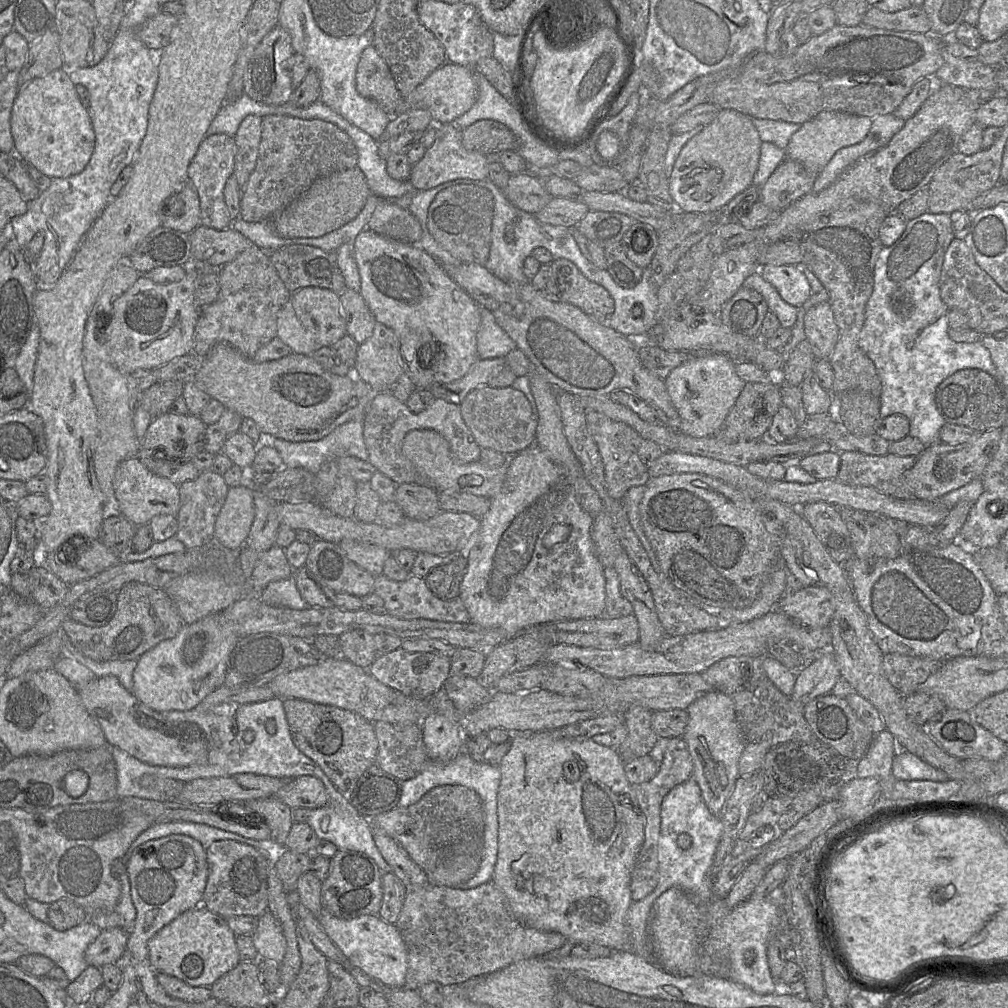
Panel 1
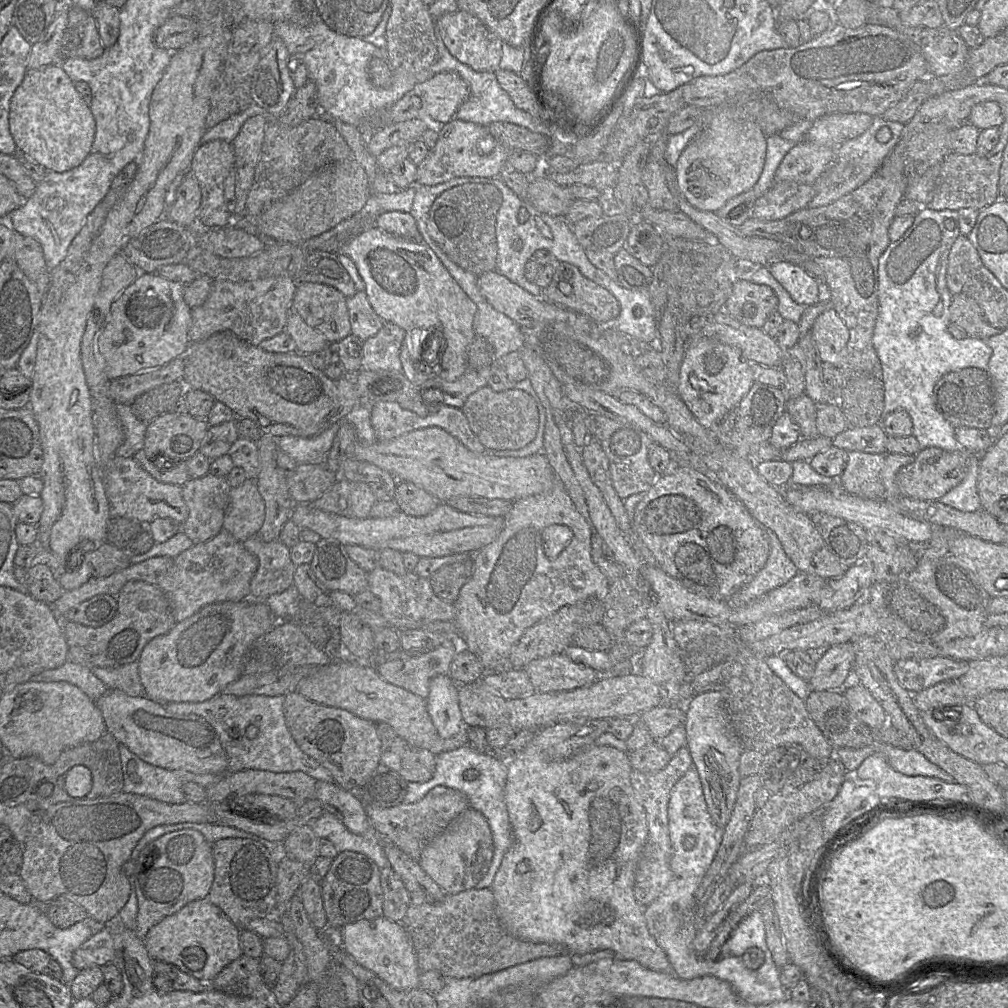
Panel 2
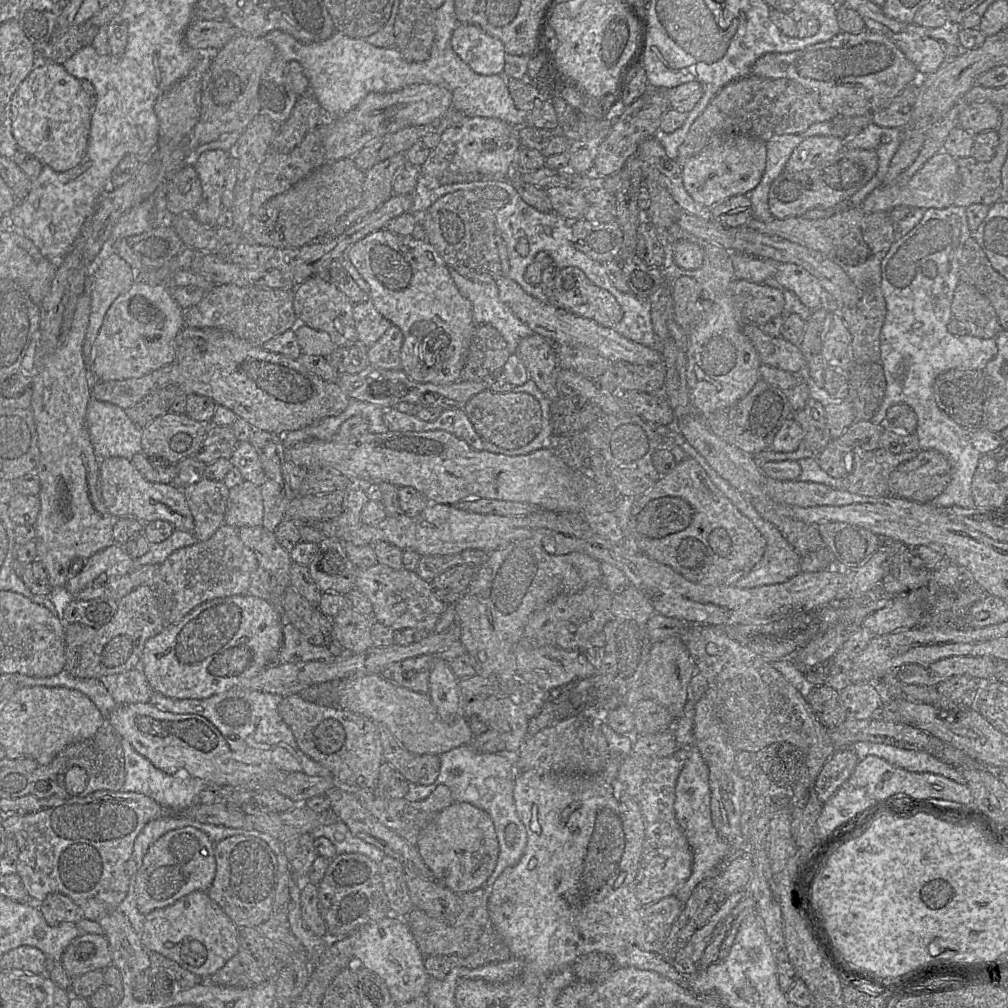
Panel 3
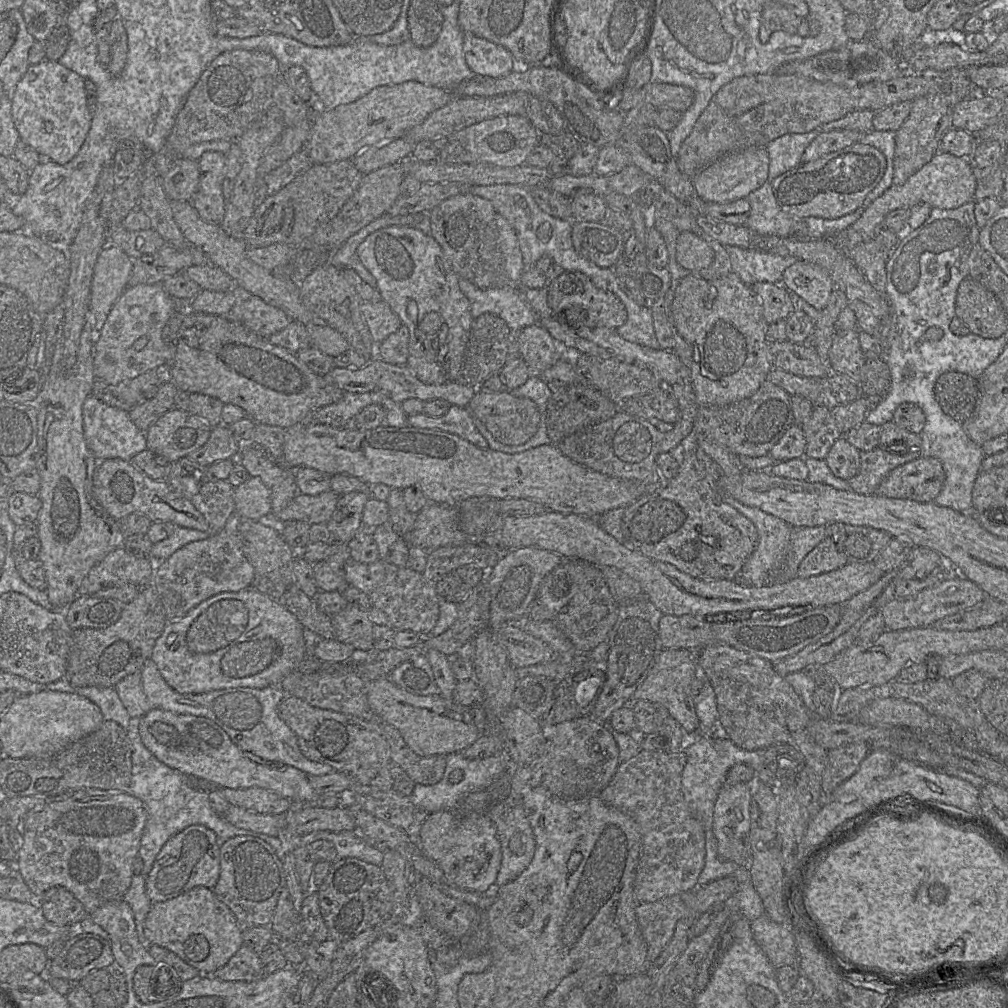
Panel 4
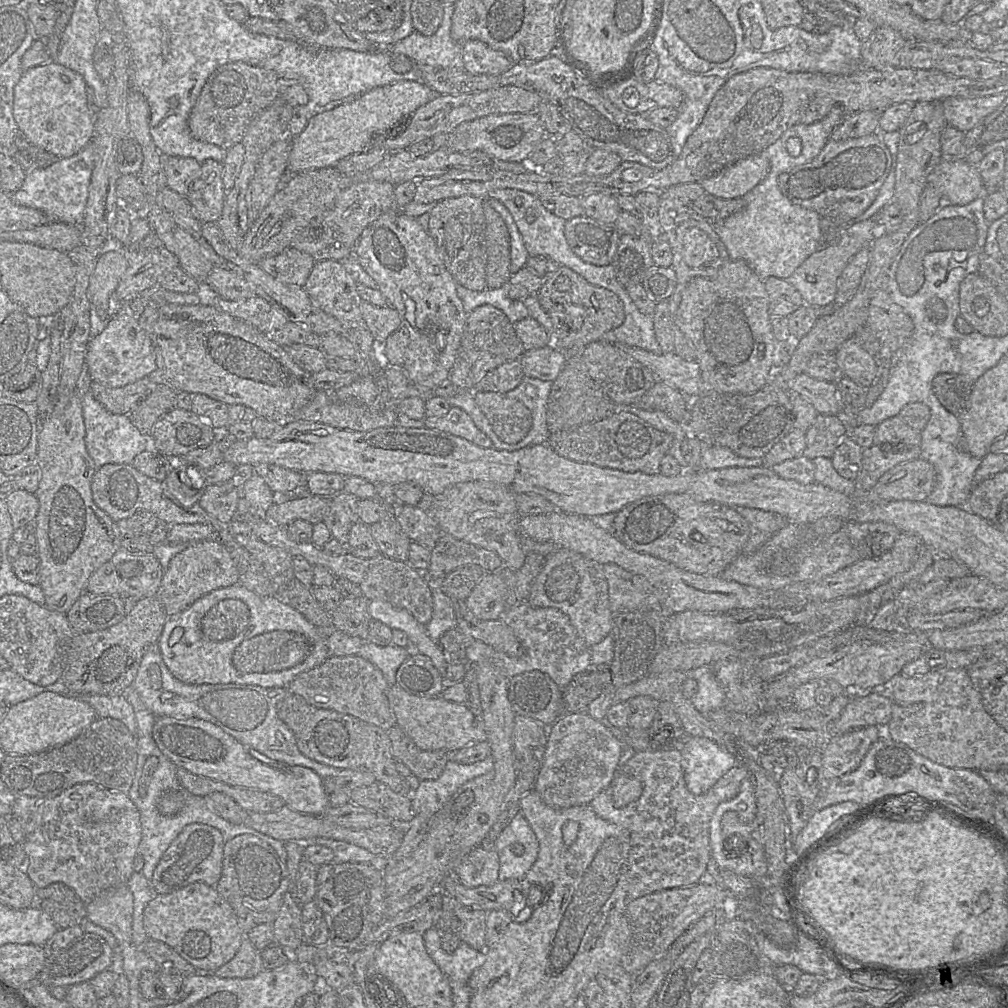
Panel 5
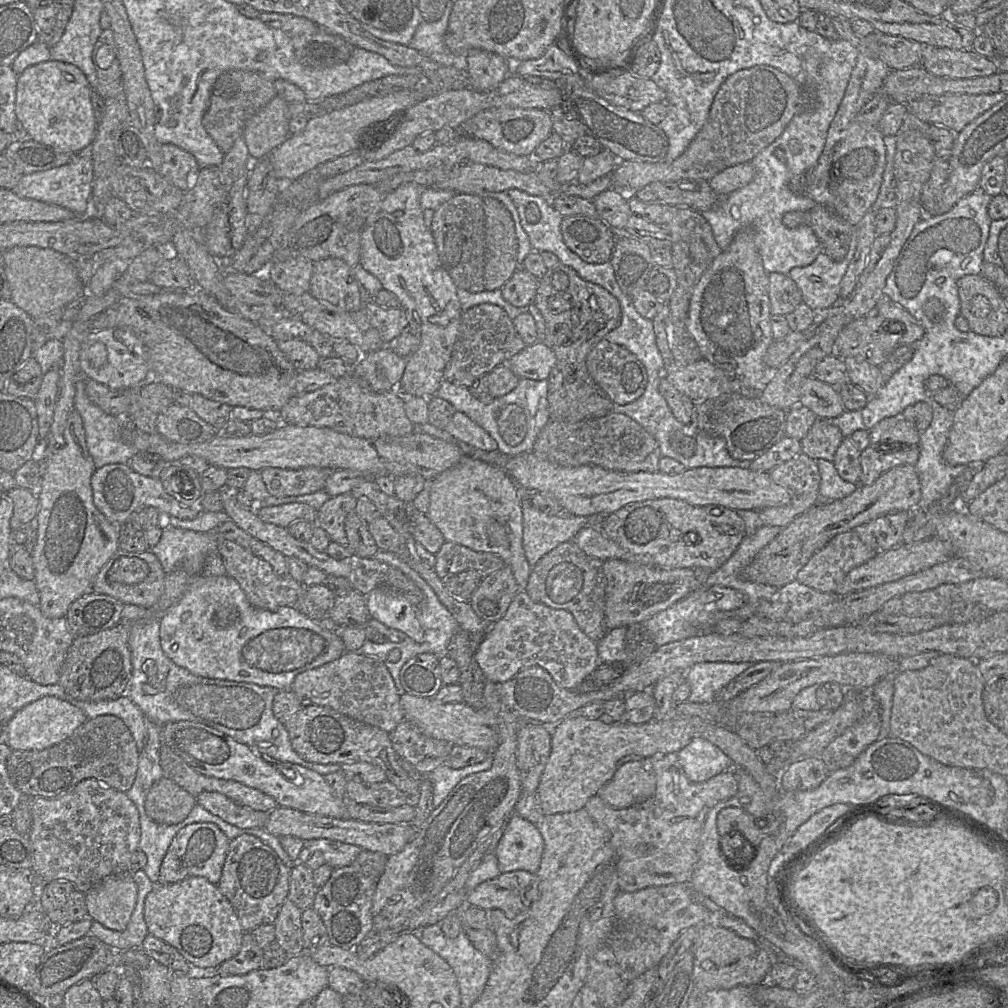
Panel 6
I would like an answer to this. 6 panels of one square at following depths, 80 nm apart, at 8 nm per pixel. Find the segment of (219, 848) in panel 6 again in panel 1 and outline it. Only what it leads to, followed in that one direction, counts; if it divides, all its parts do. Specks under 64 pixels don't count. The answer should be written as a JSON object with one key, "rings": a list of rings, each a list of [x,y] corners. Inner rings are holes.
{"rings":[[[171,834],[137,847],[126,865],[137,912],[126,949],[142,961],[148,959],[148,942],[160,929],[183,912],[201,905],[208,878],[206,848],[190,836]]]}

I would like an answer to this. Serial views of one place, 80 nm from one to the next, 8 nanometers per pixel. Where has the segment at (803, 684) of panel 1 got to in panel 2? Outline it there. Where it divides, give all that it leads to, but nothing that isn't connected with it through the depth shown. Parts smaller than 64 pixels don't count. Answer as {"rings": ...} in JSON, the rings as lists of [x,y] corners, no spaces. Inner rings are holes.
{"rings":[[[851,642],[837,644],[817,653],[814,673],[807,681],[810,690],[837,690],[851,673],[854,661],[855,651]]]}

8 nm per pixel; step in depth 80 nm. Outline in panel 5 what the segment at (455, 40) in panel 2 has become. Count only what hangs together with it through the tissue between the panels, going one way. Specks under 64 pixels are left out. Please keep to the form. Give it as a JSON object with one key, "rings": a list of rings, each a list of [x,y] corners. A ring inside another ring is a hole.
{"rings":[[[467,40],[462,43],[461,47],[464,69],[473,75],[500,75],[513,66],[513,61],[511,61],[503,52],[490,48],[486,43],[480,40]]]}

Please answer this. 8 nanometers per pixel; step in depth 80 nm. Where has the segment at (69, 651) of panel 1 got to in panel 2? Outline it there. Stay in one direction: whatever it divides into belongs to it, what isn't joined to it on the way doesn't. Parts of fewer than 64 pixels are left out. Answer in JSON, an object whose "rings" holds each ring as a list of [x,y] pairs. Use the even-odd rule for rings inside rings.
{"rings":[[[137,661],[114,668],[95,667],[90,670],[108,689],[118,689],[133,697],[145,696]]]}

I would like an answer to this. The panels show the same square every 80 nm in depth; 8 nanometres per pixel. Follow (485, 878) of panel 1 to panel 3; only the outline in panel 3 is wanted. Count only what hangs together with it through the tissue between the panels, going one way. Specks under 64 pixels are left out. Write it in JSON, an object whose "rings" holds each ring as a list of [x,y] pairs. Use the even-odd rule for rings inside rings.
{"rings":[[[462,745],[451,749],[448,752],[439,755],[440,759],[440,771],[437,779],[434,783],[429,785],[420,785],[416,783],[409,783],[409,791],[405,795],[405,799],[408,801],[420,801],[427,798],[439,785],[445,785],[451,791],[453,802],[465,802],[469,803],[483,811],[485,811],[491,818],[499,846],[499,853],[497,862],[493,872],[486,881],[485,889],[488,891],[491,885],[501,875],[501,873],[508,867],[514,866],[519,862],[522,855],[525,852],[527,845],[527,831],[517,815],[515,800],[513,796],[514,780],[516,778],[516,772],[514,767],[514,757],[509,757],[501,754],[482,753],[471,745]]]}

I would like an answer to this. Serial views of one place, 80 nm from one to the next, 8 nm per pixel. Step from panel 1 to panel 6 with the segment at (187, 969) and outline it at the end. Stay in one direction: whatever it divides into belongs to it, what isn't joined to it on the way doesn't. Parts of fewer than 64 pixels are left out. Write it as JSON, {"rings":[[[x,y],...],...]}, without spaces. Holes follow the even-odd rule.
{"rings":[[[205,877],[155,884],[145,898],[143,915],[148,933],[176,948],[191,966],[217,968],[241,949],[244,931],[237,914],[217,885]]]}

